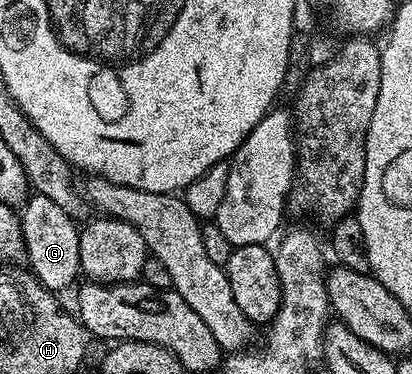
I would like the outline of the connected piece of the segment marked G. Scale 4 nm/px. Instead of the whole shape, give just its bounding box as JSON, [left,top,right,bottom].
[19,194,82,294]

